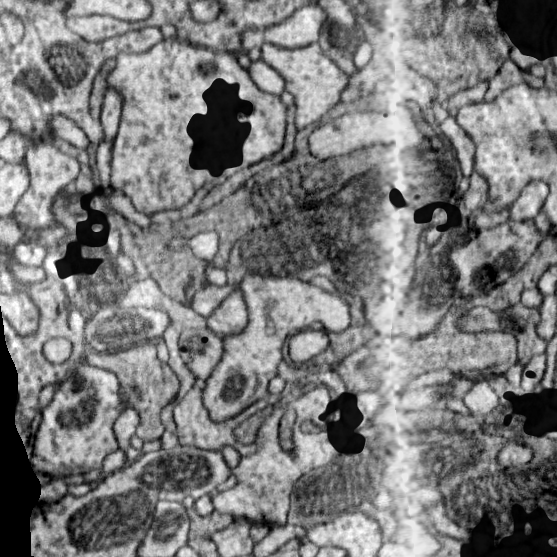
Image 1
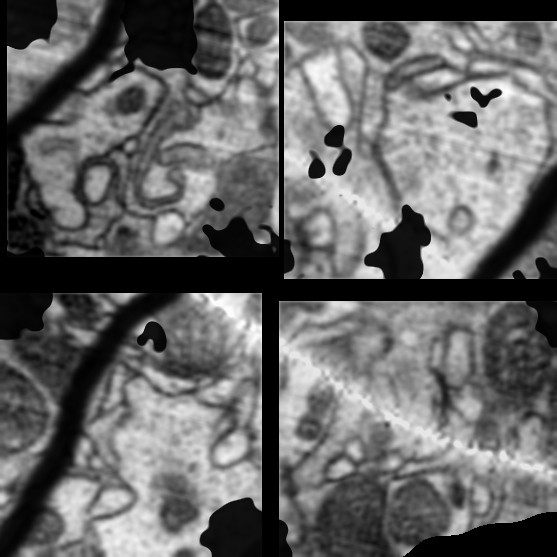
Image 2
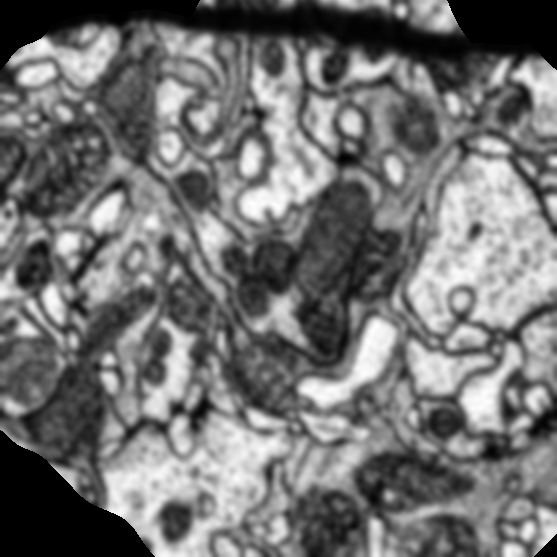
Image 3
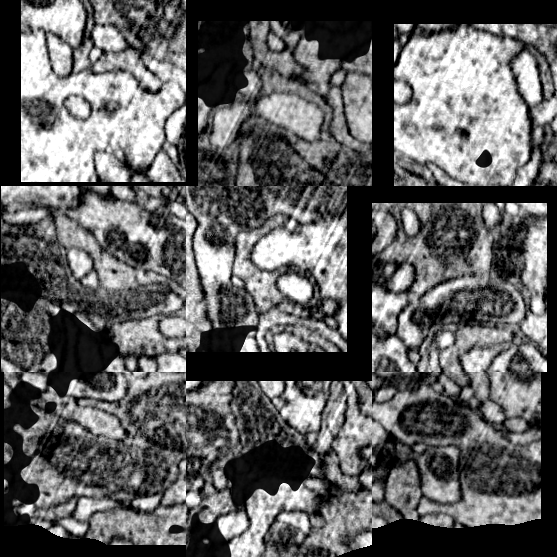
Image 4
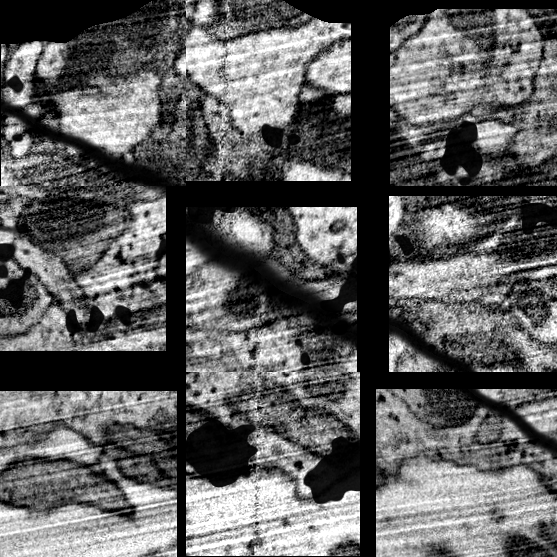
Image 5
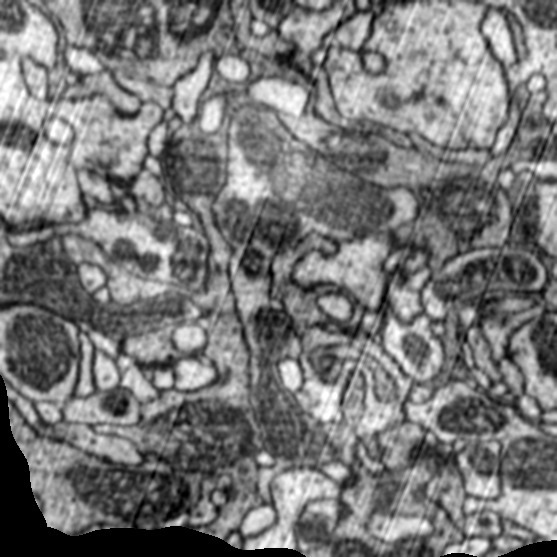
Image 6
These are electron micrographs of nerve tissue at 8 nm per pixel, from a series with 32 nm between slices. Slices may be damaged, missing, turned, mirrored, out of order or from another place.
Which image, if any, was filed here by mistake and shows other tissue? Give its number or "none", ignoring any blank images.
5

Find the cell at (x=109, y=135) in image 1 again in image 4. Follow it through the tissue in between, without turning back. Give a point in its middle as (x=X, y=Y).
(x=524, y=68)

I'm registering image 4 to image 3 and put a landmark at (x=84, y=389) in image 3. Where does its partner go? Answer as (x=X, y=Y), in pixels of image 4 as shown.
(x=54, y=275)

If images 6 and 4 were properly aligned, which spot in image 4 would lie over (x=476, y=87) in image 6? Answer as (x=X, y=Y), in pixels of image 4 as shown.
(x=499, y=123)

